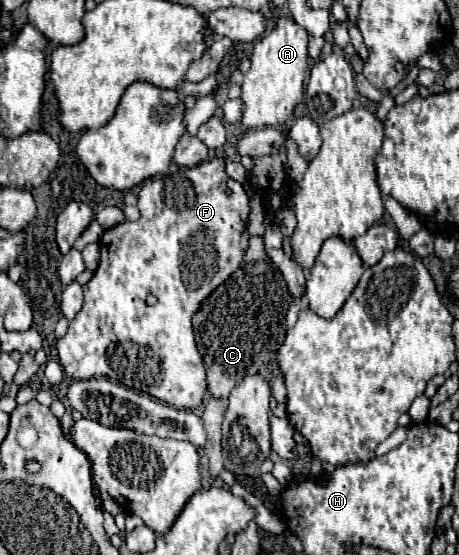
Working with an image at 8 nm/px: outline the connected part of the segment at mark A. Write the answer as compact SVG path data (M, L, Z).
M282 16L270 32L254 42L254 50L250 54L252 66L242 82L242 124L246 124L248 128L278 126L284 124L286 118L294 112L304 94L304 76L308 70L308 40L308 30L298 26L292 18Z

